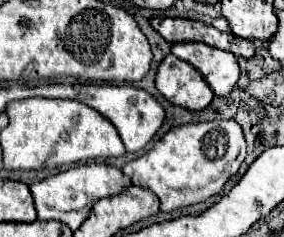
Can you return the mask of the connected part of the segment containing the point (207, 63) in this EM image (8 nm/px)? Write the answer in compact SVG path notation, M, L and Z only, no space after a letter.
M173 43L171 53L191 63L213 89L215 95L229 95L239 79L239 65L233 53L215 49L205 43Z

